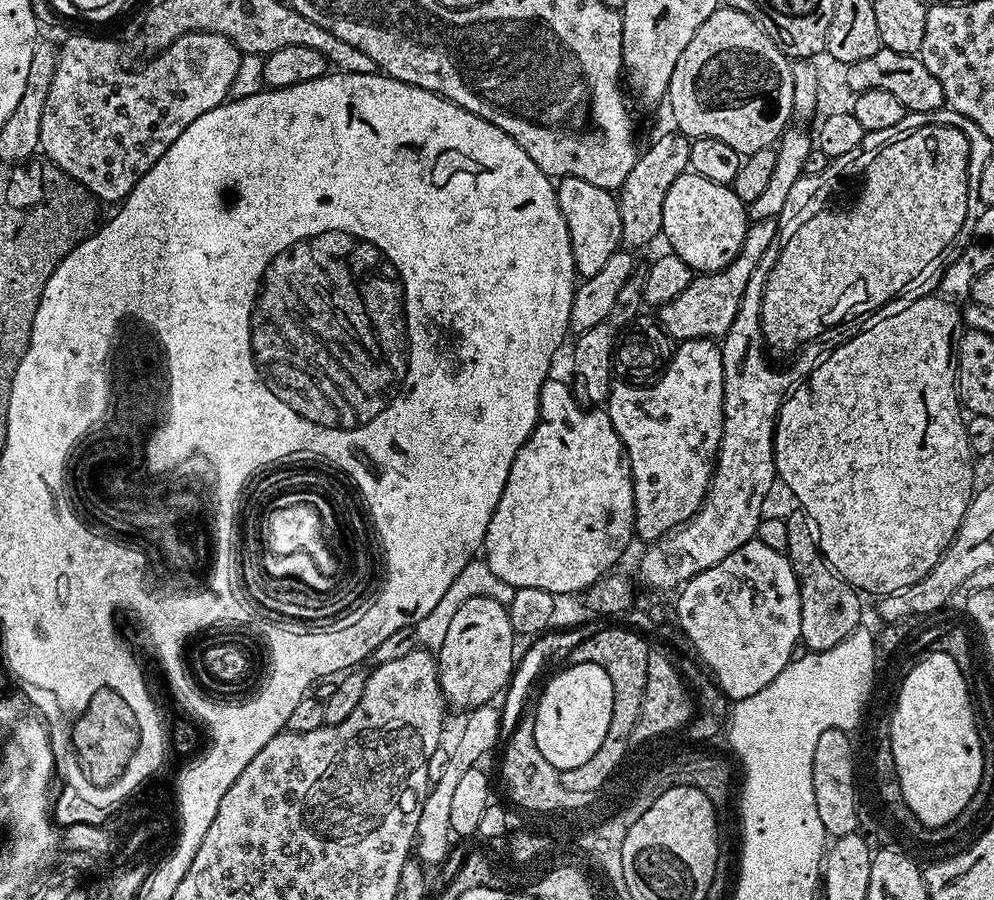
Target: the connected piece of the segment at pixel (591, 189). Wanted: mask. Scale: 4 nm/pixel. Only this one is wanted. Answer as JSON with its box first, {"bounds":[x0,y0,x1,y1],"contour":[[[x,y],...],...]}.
{"bounds":[556,176,622,277],"contour":[[[573,176],[563,177],[556,184],[556,197],[562,218],[566,218],[577,277],[598,274],[598,270],[622,248],[622,218],[617,197],[609,189],[586,182],[586,178]]]}

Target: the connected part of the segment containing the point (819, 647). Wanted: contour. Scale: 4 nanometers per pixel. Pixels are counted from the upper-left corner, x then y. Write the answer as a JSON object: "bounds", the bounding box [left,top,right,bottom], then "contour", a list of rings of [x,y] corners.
{"bounds":[786,510,862,652],"contour":[[[803,510],[795,511],[788,516],[786,555],[800,587],[802,602],[800,638],[808,652],[825,652],[838,646],[838,642],[842,642],[851,632],[861,627],[862,596],[828,565],[828,559],[824,557],[824,552],[820,548],[820,535],[816,523]]]}

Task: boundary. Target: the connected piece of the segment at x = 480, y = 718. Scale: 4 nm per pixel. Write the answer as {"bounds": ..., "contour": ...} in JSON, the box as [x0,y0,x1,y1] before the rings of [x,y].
{"bounds":[414,703,501,866],"contour":[[[495,703],[483,704],[471,709],[465,715],[468,717],[464,720],[464,733],[457,738],[448,765],[441,770],[440,777],[437,775],[434,783],[429,787],[428,796],[422,806],[421,817],[418,818],[418,830],[414,845],[415,859],[425,866],[442,863],[452,848],[454,833],[450,826],[450,806],[454,802],[454,793],[458,790],[458,781],[462,779],[462,774],[466,774],[466,770],[477,767],[481,763],[480,759],[495,746],[496,739],[498,739],[497,744],[501,739],[500,712],[496,707]]]}

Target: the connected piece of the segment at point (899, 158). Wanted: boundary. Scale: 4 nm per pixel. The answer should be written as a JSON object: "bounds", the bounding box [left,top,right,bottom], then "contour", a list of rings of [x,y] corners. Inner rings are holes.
{"bounds":[760,126,970,357],"contour":[[[922,126],[921,129],[902,136],[900,140],[890,142],[870,159],[862,172],[863,178],[864,185],[861,186],[856,201],[849,208],[840,208],[837,212],[813,211],[810,222],[802,222],[802,226],[794,230],[794,234],[780,244],[780,253],[774,262],[774,270],[770,270],[770,278],[764,287],[760,311],[764,342],[767,351],[773,357],[774,355],[784,356],[787,352],[796,352],[803,344],[811,345],[816,342],[816,332],[820,332],[820,328],[828,328],[828,324],[836,324],[840,316],[856,316],[856,312],[864,312],[864,308],[873,308],[876,312],[876,304],[891,305],[891,300],[894,300],[896,296],[897,285],[908,284],[908,280],[916,280],[916,276],[920,276],[920,272],[928,268],[928,260],[932,260],[932,256],[943,257],[947,253],[947,248],[955,242],[956,236],[961,235],[963,224],[970,215],[968,211],[968,139],[966,134],[950,126]],[[860,284],[868,284],[868,290],[860,289]]]}

